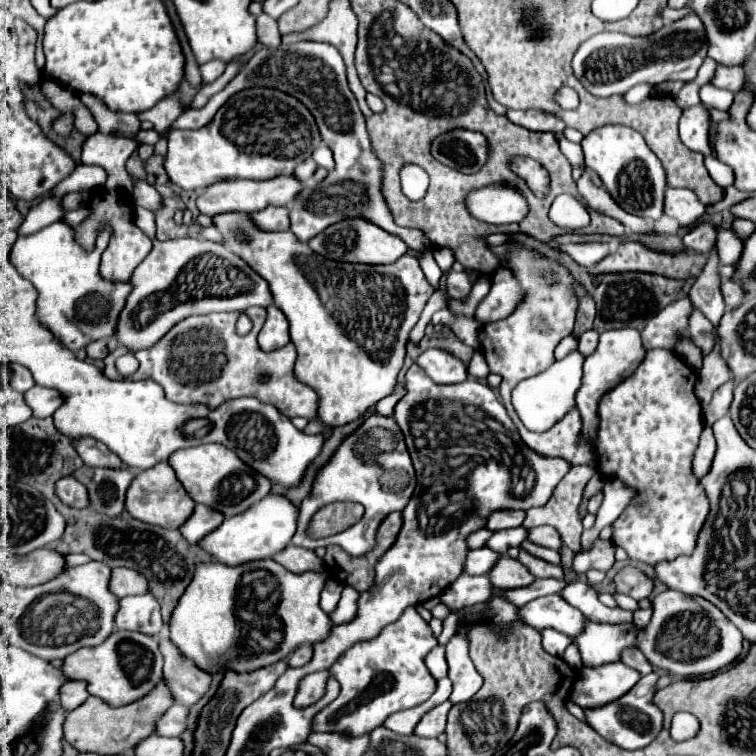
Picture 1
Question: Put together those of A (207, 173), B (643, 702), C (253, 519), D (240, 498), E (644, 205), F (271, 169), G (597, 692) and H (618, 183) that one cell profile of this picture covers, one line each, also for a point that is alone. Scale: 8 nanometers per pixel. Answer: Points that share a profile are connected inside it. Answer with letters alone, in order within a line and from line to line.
A F
B
C
D
E H
G

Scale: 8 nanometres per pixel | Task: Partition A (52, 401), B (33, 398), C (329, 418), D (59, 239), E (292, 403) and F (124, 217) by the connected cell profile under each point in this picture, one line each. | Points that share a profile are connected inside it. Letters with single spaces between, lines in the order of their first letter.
A B
C
D
E
F

